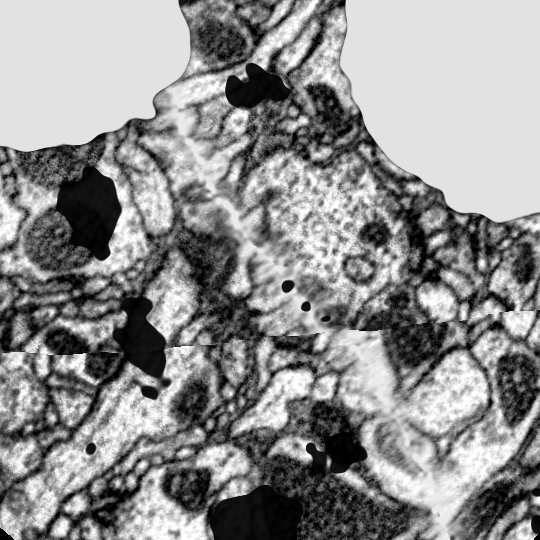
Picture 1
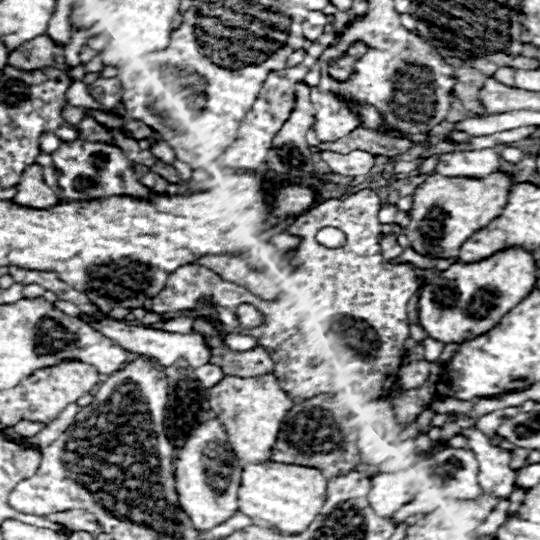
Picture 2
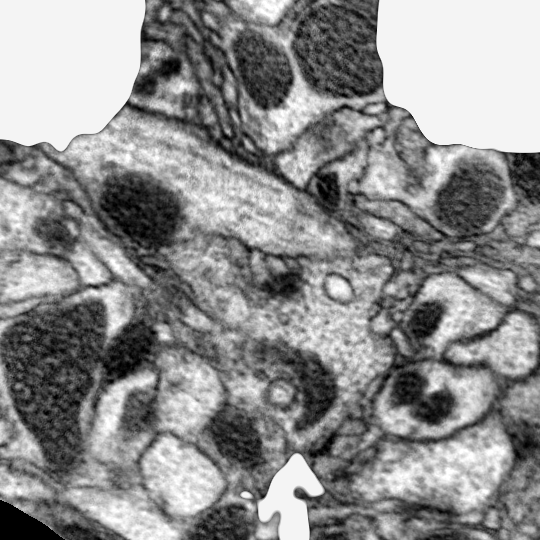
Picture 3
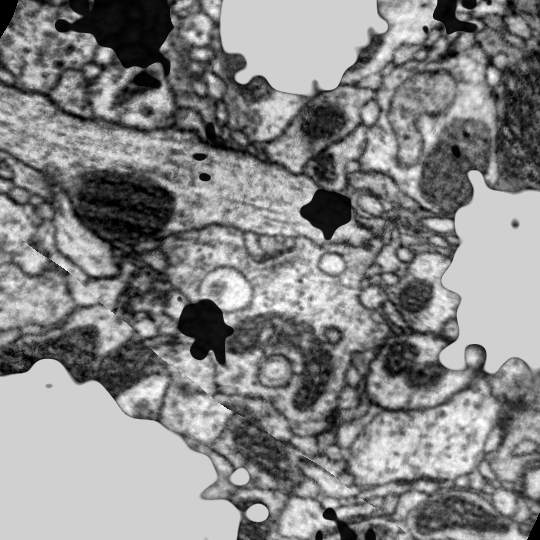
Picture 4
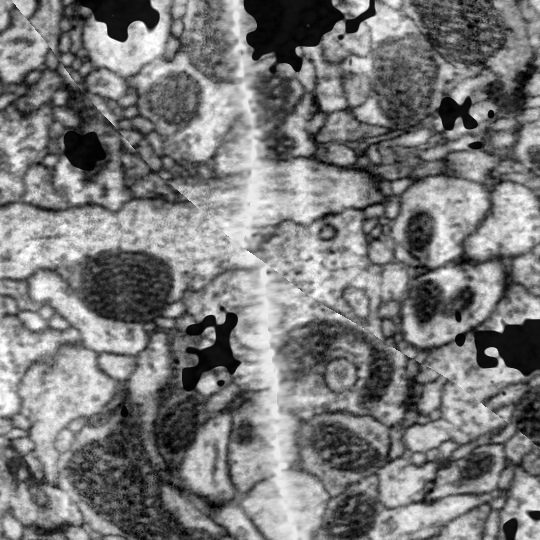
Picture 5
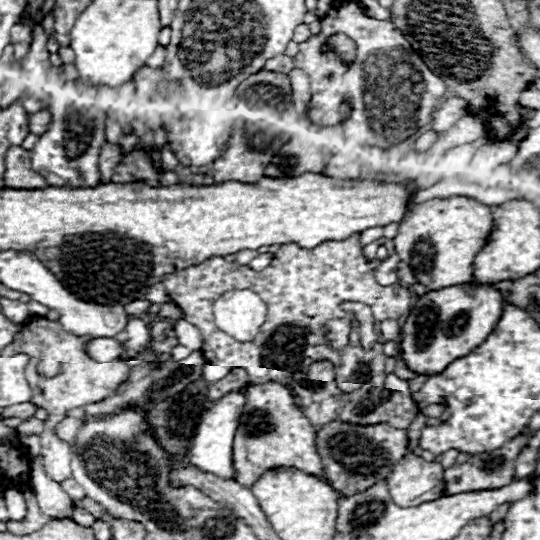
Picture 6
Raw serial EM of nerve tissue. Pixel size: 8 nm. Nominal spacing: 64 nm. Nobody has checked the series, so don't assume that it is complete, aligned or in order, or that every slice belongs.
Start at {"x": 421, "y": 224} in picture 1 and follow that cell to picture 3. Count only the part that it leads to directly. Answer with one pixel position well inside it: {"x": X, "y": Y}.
{"x": 338, "y": 444}

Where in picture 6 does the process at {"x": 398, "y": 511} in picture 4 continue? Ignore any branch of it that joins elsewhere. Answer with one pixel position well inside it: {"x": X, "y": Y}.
{"x": 526, "y": 464}

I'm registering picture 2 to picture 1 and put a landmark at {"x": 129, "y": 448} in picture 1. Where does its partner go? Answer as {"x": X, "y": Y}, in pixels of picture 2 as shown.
{"x": 41, "y": 265}

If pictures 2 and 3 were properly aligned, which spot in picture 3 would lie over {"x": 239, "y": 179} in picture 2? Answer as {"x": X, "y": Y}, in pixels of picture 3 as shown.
{"x": 283, "y": 187}

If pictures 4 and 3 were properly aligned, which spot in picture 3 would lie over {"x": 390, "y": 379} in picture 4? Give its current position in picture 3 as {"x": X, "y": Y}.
{"x": 390, "y": 411}

